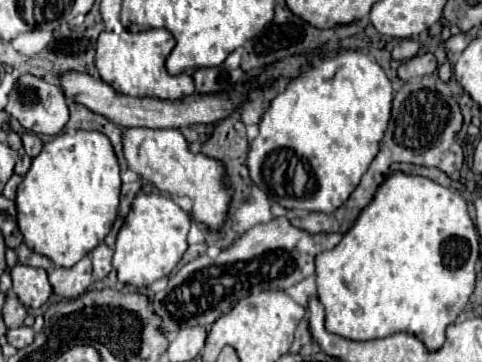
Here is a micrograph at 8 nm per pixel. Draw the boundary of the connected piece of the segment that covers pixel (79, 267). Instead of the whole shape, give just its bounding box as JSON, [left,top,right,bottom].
[48,257,94,299]

